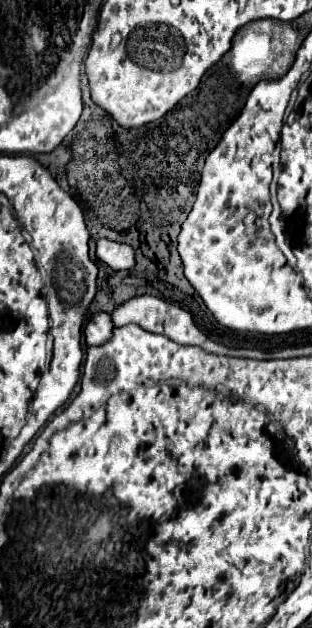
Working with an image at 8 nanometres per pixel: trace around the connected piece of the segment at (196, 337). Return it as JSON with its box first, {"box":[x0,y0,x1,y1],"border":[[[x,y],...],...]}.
{"box":[113,296,237,356],"border":[[[137,296],[137,298],[131,298],[127,300],[123,306],[119,306],[113,314],[113,324],[117,328],[121,326],[127,326],[127,324],[137,324],[141,328],[145,328],[147,332],[155,332],[155,334],[163,334],[171,340],[175,340],[177,344],[185,344],[185,346],[201,346],[205,352],[211,352],[211,354],[225,354],[225,356],[237,356],[237,352],[233,348],[227,348],[223,344],[217,344],[213,340],[209,340],[193,322],[191,314],[187,310],[183,310],[181,306],[173,304],[173,302],[167,302],[167,300],[161,300],[157,296]]]}

